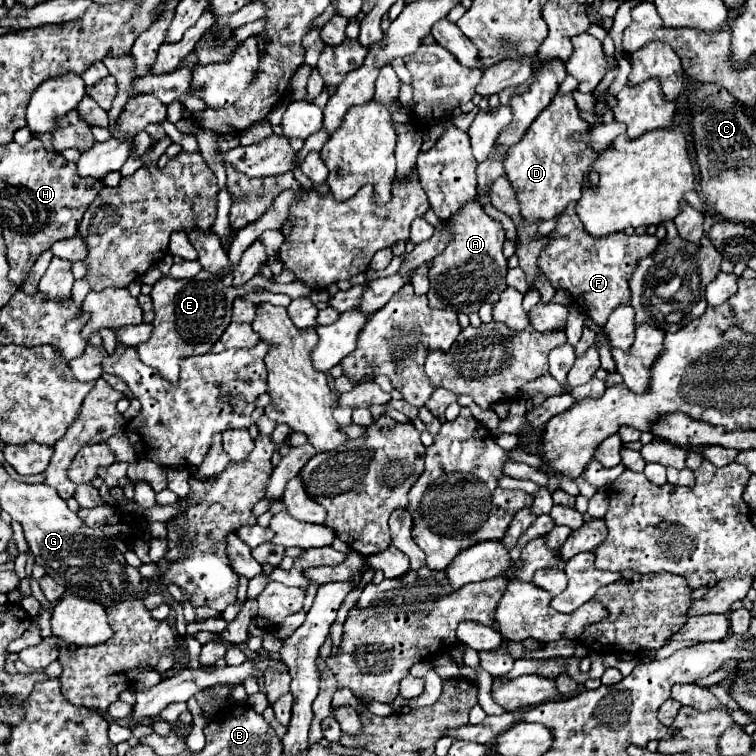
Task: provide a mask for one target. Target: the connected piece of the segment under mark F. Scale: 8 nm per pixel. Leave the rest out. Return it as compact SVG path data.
M570 203L558 217L556 229L550 233L546 247L538 257L538 267L544 271L554 289L564 289L572 295L572 301L594 321L598 327L604 327L608 315L618 305L628 305L630 287L628 279L632 277L640 259L648 257L658 245L660 239L654 235L626 235L612 233L606 237L592 237L584 231L576 211L576 203Z

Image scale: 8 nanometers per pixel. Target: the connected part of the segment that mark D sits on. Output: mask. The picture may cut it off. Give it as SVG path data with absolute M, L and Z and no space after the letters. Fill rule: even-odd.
M566 77L552 103L536 117L520 143L512 145L506 153L506 177L516 191L520 215L528 223L554 219L570 201L578 201L582 195L582 181L594 163L596 153L586 143L568 141L570 135L586 133L590 129L590 125L578 117L578 107L572 99L572 91L576 87L578 81L574 77Z

